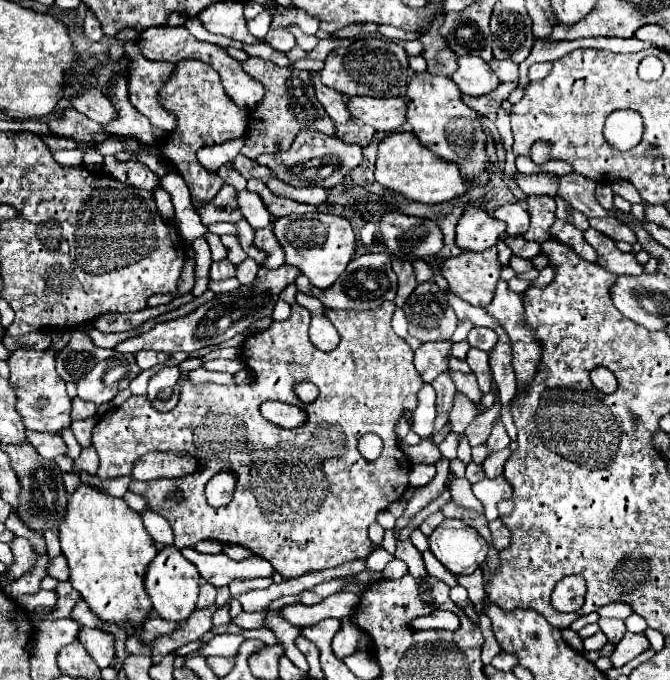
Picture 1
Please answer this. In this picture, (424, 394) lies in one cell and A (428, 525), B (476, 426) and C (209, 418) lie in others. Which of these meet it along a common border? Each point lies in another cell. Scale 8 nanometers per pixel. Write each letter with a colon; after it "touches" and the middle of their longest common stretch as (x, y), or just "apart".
A: apart
B: apart
C: touches (416, 396)

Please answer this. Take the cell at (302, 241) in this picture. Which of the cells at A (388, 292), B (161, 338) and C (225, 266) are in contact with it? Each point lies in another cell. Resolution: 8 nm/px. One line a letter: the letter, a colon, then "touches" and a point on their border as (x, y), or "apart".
A: touches (332, 282)
B: touches (294, 267)
C: apart

